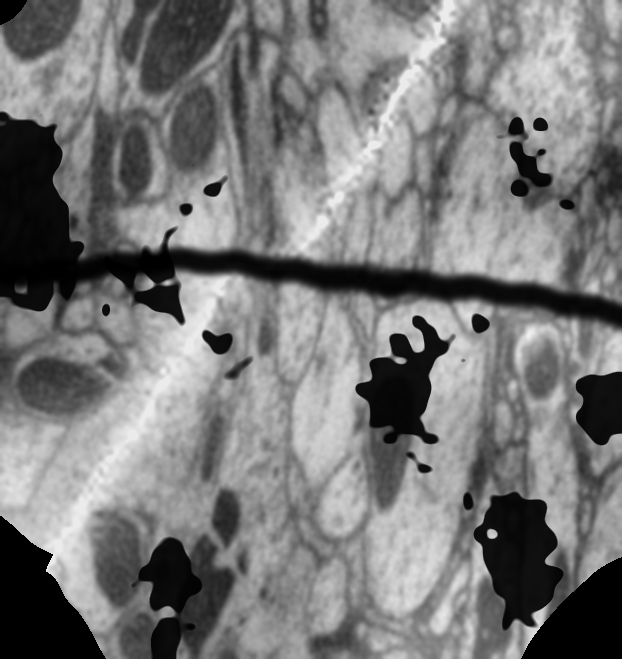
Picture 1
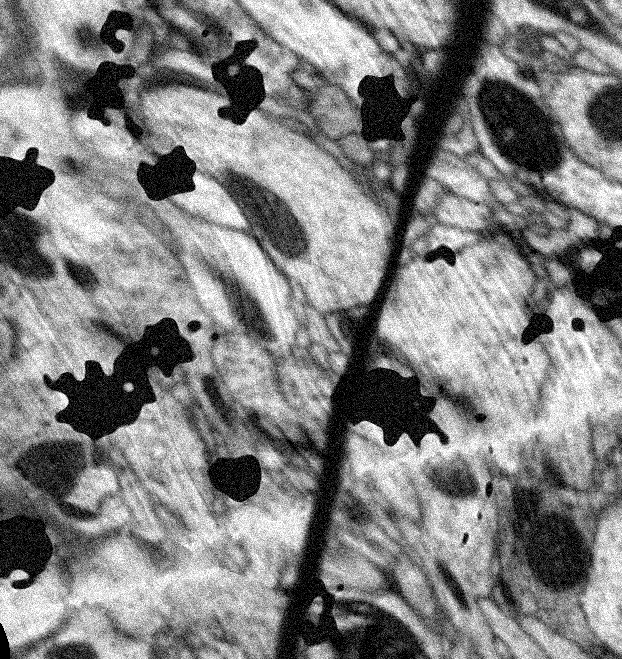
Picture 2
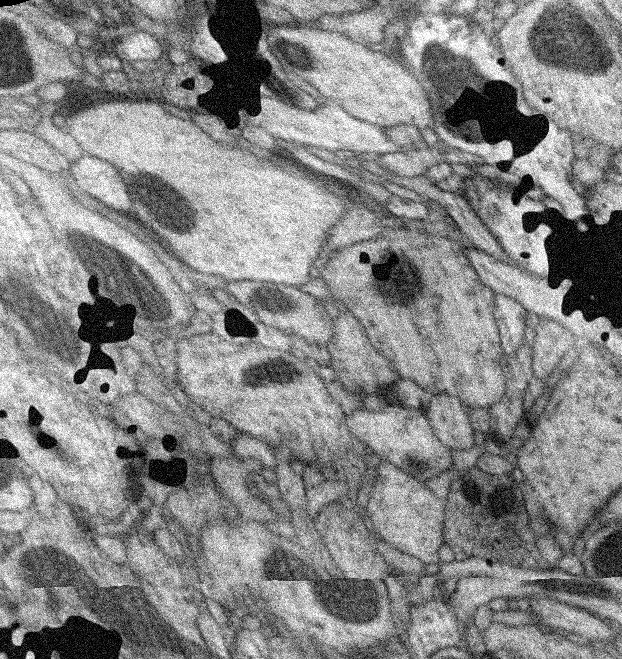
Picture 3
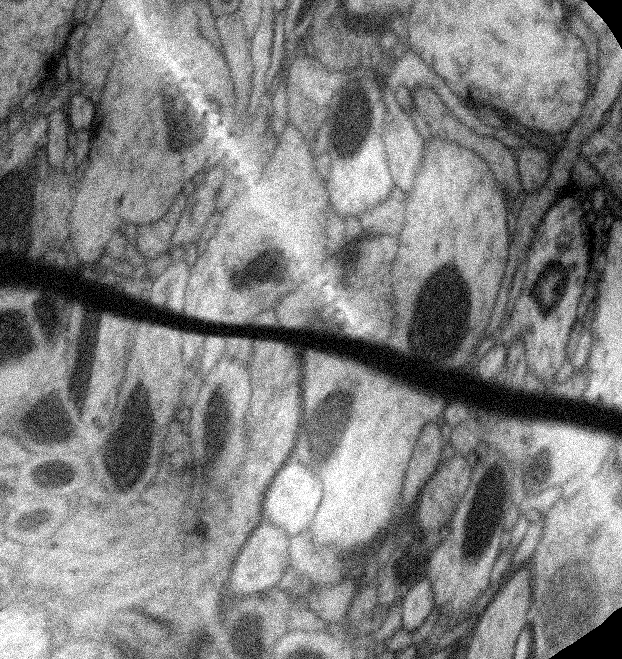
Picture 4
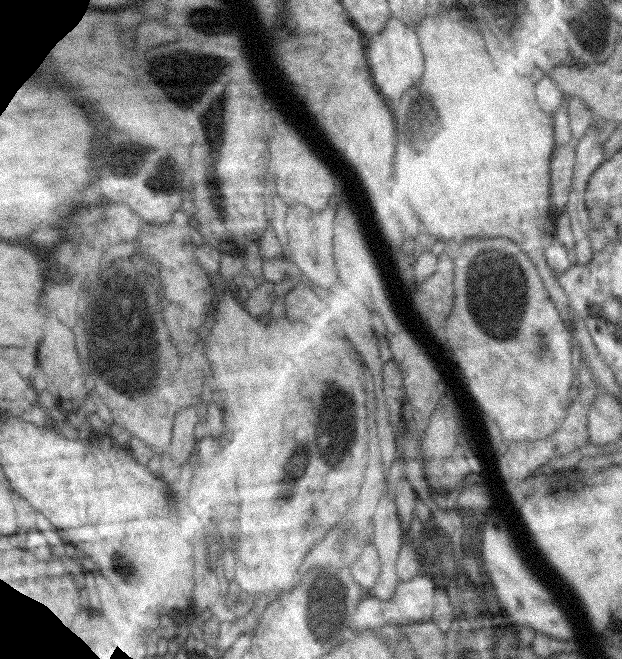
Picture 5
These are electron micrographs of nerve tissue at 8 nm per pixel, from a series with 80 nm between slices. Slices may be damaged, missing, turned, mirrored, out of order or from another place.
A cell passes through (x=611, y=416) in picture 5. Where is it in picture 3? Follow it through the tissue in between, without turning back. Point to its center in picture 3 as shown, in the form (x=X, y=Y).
(x=551, y=342)

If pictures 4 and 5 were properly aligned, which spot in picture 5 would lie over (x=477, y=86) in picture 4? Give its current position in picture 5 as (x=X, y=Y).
(x=554, y=505)

